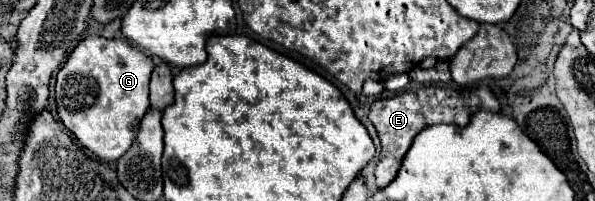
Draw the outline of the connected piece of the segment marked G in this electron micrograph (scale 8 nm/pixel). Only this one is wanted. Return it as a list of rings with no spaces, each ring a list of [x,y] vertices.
[[[87,35],[57,75],[57,111],[63,125],[99,161],[117,161],[133,143],[139,121],[149,111],[153,59],[129,41]]]

